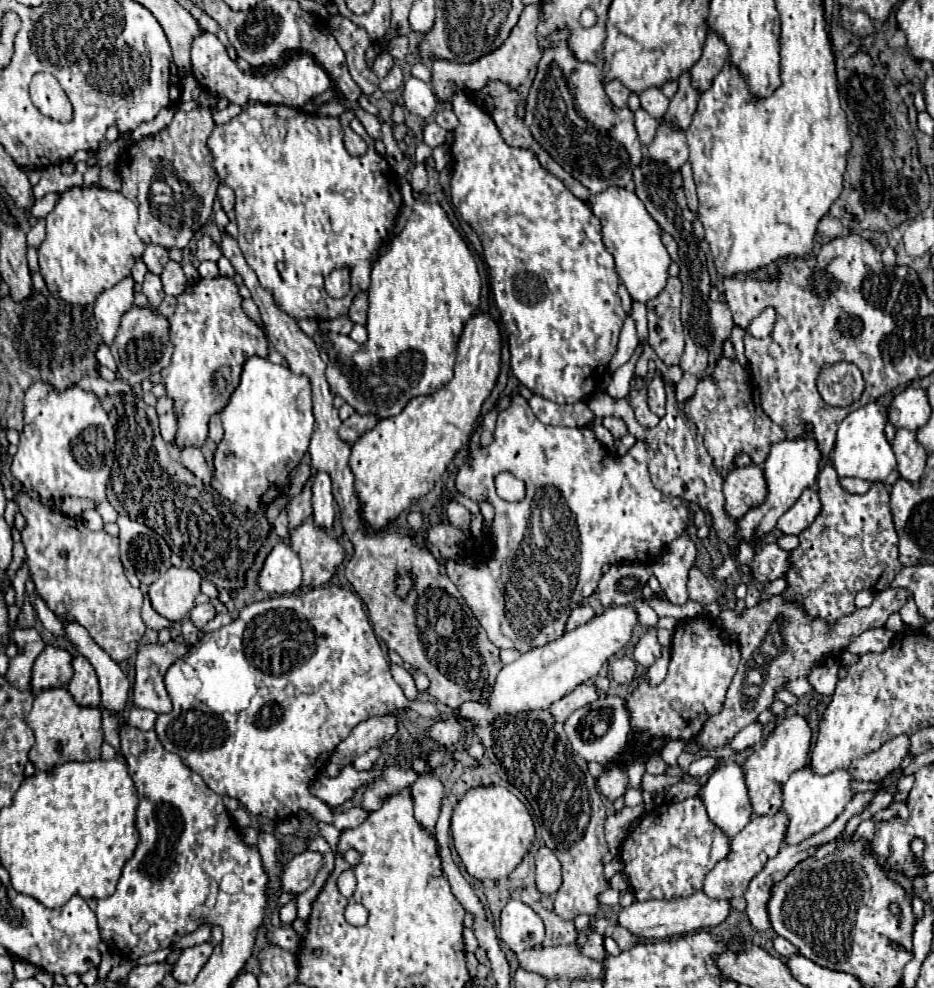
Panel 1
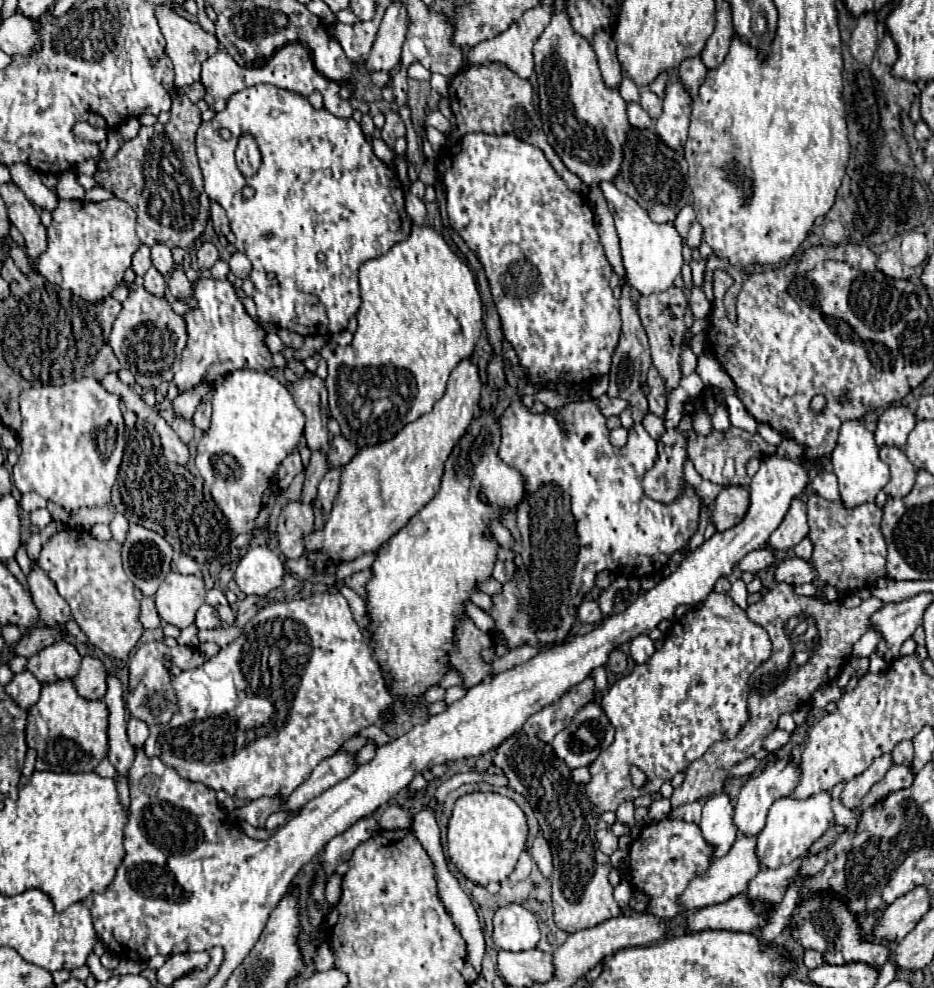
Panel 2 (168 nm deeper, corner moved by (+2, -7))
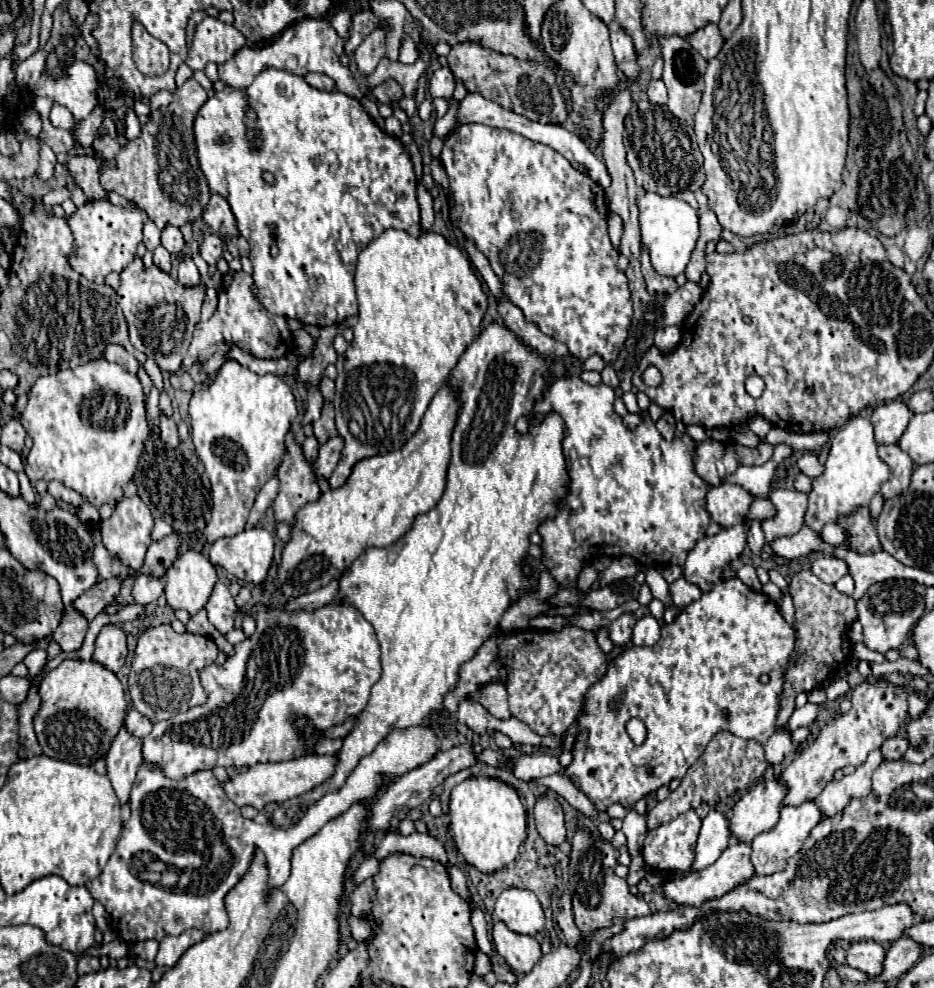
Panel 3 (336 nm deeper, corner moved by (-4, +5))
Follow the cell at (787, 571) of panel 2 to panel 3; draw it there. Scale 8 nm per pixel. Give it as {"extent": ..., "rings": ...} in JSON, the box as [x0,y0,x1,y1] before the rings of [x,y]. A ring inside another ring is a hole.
{"extent":[810,556,848,584],"rings":[[[820,556],[814,558],[810,562],[810,572],[816,574],[822,582],[826,584],[834,584],[836,580],[840,580],[844,574],[848,574],[848,568],[844,562],[840,562],[838,558],[830,558],[830,556]]]}

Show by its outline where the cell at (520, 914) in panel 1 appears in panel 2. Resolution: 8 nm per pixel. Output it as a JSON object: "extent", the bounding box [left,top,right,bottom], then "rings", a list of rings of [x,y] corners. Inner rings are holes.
{"extent":[494,904,540,952],"rings":[[[506,904],[494,914],[494,944],[502,950],[522,952],[536,948],[540,940],[538,922],[520,904]]]}

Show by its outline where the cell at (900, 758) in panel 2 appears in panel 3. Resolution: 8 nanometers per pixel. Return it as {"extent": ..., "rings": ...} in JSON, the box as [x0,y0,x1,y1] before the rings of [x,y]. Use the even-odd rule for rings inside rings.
{"extent":[882,736,908,762],"rings":[[[894,736],[894,738],[888,738],[884,744],[882,744],[882,754],[884,754],[884,760],[892,762],[892,760],[900,760],[904,756],[904,752],[908,750],[908,738],[904,736]]]}

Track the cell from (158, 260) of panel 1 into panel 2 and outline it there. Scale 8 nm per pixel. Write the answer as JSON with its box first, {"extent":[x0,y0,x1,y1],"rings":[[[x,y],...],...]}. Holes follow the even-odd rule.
{"extent":[152,246,174,274],"rings":[[[152,246],[152,264],[158,268],[160,274],[168,274],[174,266],[174,260],[172,260],[172,252],[168,246]]]}

